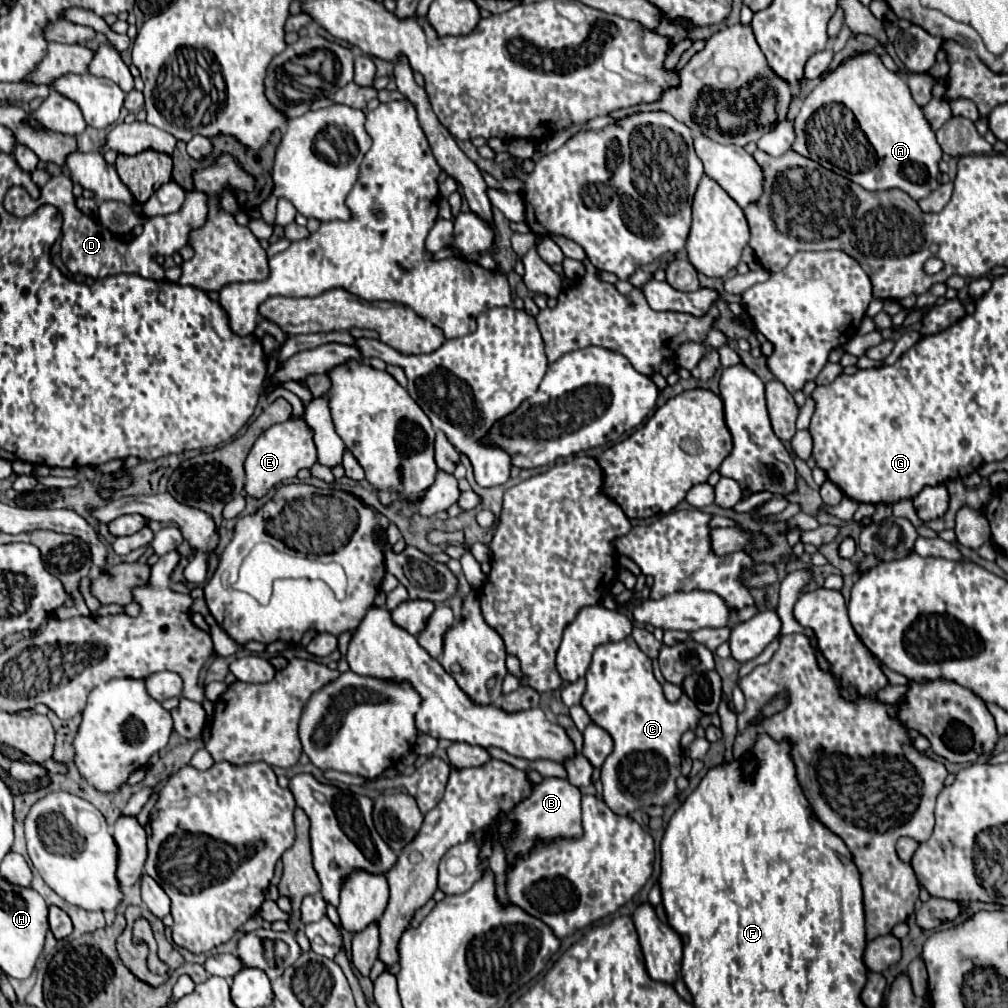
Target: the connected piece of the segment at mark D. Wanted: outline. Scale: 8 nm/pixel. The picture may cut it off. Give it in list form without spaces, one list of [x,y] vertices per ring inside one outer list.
[[[61,173],[59,177],[53,177],[47,181],[47,185],[41,189],[39,199],[35,199],[37,207],[41,205],[53,205],[59,209],[63,215],[63,229],[61,229],[61,259],[65,267],[75,275],[87,275],[87,277],[109,277],[117,273],[137,273],[141,277],[153,279],[153,281],[163,281],[165,279],[165,269],[155,261],[155,255],[173,255],[181,247],[189,245],[191,233],[195,229],[201,229],[207,223],[209,215],[209,201],[211,197],[203,191],[191,191],[187,193],[185,207],[177,211],[177,215],[161,215],[161,217],[151,217],[145,223],[145,229],[139,237],[135,237],[131,243],[125,243],[123,239],[111,235],[97,219],[81,213],[75,207],[75,197],[71,193],[71,179],[67,173]]]

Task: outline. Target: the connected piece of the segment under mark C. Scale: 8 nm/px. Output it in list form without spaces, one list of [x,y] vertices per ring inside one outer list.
[[[625,637],[623,641],[605,643],[597,647],[585,679],[587,679],[587,691],[581,699],[581,705],[587,709],[593,723],[603,727],[615,741],[613,753],[605,759],[601,767],[605,803],[617,815],[629,815],[635,809],[643,809],[651,805],[659,805],[659,807],[669,805],[677,795],[675,781],[681,775],[681,755],[683,755],[681,735],[689,729],[699,727],[703,711],[693,703],[693,699],[687,697],[687,693],[683,693],[681,699],[675,703],[669,703],[665,699],[663,689],[653,675],[651,659],[637,647],[633,637]]]

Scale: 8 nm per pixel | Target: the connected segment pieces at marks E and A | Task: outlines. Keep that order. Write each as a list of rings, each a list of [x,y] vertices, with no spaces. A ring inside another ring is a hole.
[[[289,419],[285,423],[277,423],[261,433],[261,437],[255,441],[253,449],[249,451],[249,457],[245,461],[247,475],[245,475],[245,491],[253,499],[265,497],[269,491],[275,489],[283,479],[293,479],[299,469],[311,467],[317,461],[315,447],[313,447],[313,435],[309,435],[309,427],[305,427],[303,419]]]
[[[859,53],[857,57],[845,59],[839,69],[827,75],[803,101],[803,107],[795,119],[797,139],[793,149],[813,161],[821,163],[825,169],[847,177],[849,181],[865,187],[867,191],[887,191],[901,189],[911,199],[921,201],[933,191],[931,177],[939,177],[941,147],[923,109],[915,103],[911,89],[905,79],[889,71],[875,53]]]

